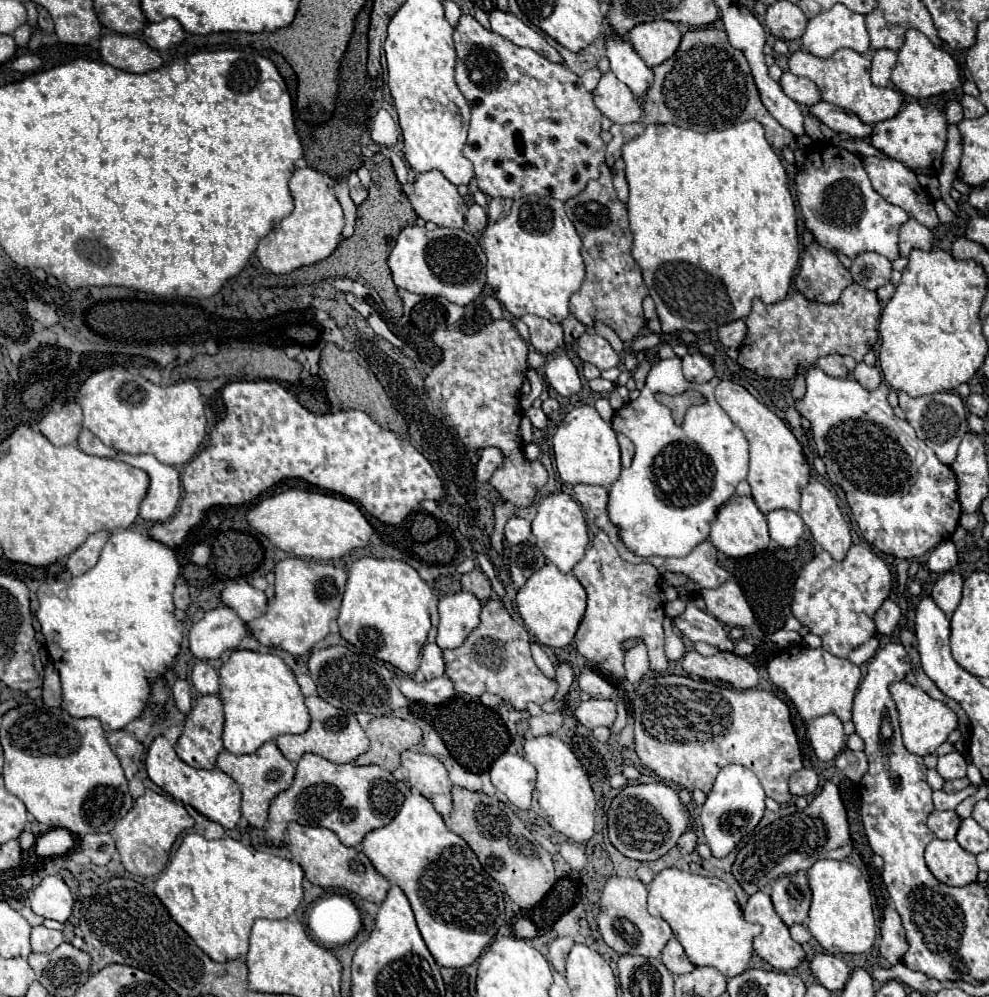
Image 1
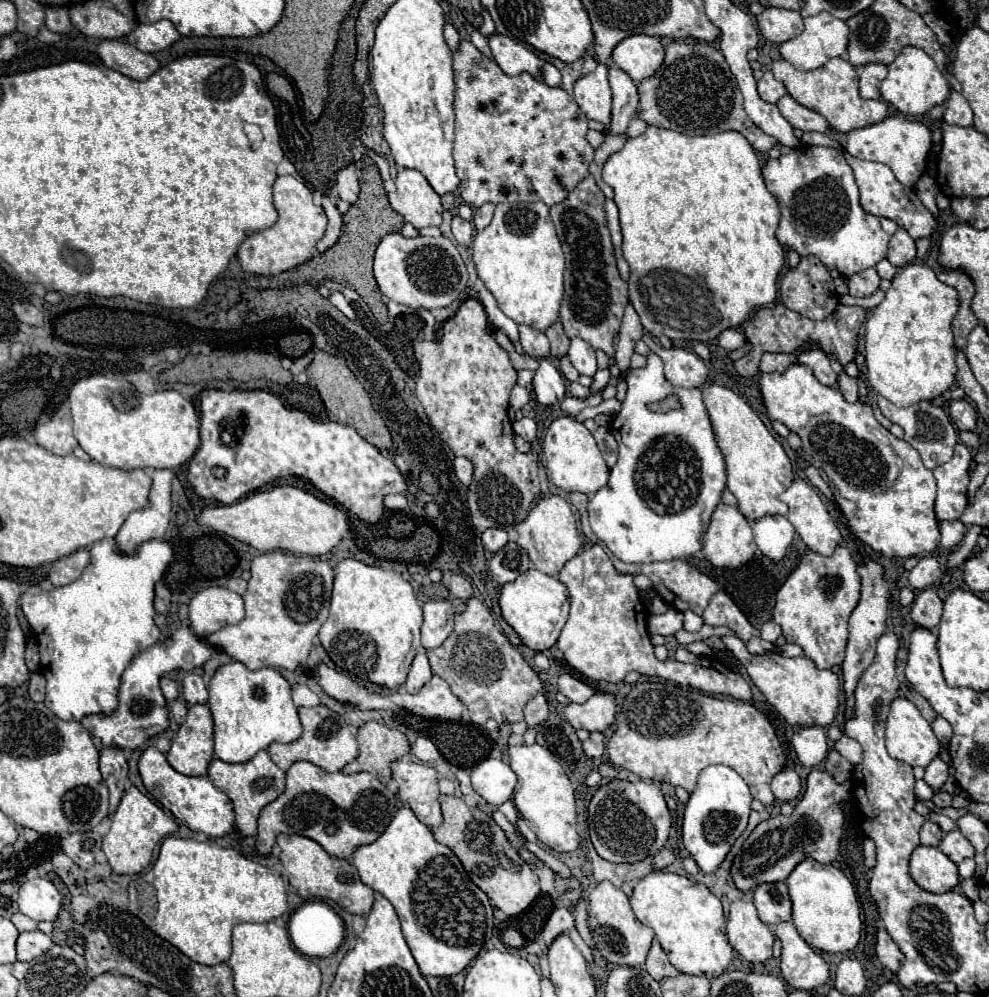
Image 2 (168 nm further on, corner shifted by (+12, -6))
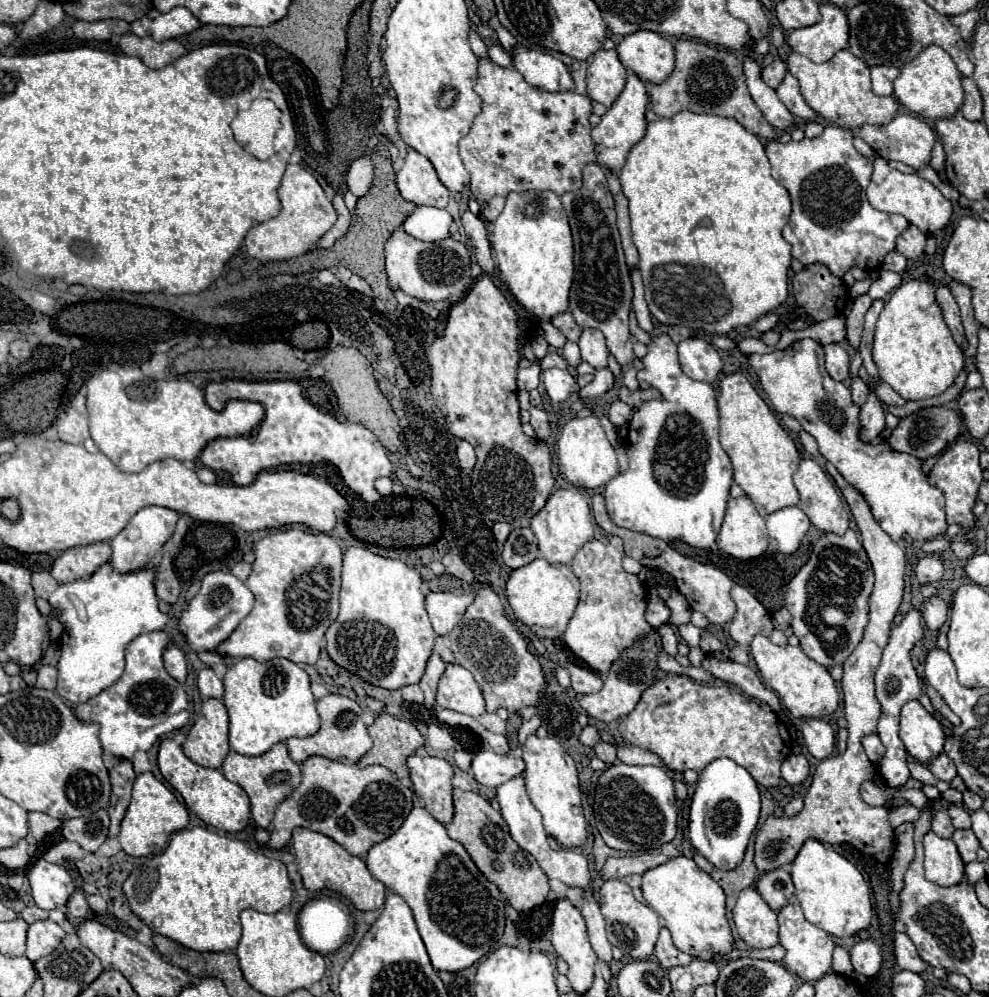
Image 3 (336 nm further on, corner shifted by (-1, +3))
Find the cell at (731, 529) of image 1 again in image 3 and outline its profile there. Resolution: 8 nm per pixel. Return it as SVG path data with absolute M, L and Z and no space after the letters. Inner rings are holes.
M748 496L728 500L716 544L724 554L740 560L758 558L764 554L768 546L768 530L764 518L756 512Z

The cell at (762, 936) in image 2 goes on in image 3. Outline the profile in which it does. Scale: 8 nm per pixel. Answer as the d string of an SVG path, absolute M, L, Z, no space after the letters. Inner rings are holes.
M746 888L740 892L732 914L736 930L748 946L772 948L778 944L776 912L754 888Z

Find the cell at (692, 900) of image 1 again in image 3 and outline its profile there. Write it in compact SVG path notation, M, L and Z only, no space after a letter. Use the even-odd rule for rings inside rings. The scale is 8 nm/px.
M678 856L644 872L642 894L646 902L662 918L662 924L670 930L674 946L692 958L712 958L730 954L734 950L732 928L726 918L726 894L710 874L700 870L692 858Z

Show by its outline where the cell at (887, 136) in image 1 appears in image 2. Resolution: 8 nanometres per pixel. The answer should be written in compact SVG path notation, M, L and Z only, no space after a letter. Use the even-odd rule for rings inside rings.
M891 115L875 125L847 133L847 145L845 145L845 151L849 155L855 155L857 159L885 163L895 173L895 177L907 187L913 187L915 181L925 173L929 149L931 149L929 127L925 127L915 119L907 119L903 115Z

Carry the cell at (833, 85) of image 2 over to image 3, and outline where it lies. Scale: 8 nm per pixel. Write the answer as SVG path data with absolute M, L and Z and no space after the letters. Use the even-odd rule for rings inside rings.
M840 50L824 64L816 64L802 54L788 56L788 70L800 82L800 92L810 108L814 108L828 122L854 130L862 124L888 124L896 112L898 102L892 96L876 96L870 88L870 68L850 50Z

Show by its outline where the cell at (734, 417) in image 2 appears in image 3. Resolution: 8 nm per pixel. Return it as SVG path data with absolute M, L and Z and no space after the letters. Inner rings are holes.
M730 374L718 384L720 444L728 452L734 468L734 482L752 498L760 516L798 504L798 490L792 482L800 466L800 452L788 432L778 424L766 402L742 374Z

